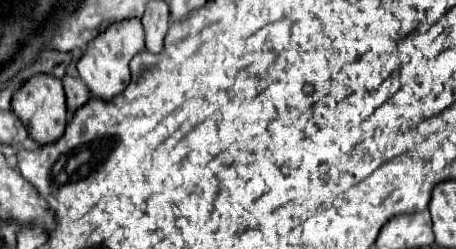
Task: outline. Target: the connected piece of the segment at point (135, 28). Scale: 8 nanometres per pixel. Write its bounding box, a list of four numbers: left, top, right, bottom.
[77,18,145,100]

